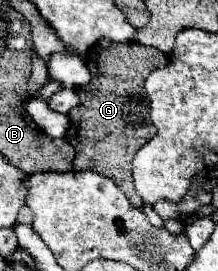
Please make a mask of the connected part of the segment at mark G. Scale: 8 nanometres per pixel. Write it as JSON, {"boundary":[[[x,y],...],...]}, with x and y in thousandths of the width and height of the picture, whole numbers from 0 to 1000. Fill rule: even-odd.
{"boundary":[[[468,140],[413,177],[413,192],[394,192],[385,221],[422,295],[349,332],[367,384],[312,421],[321,472],[303,487],[303,517],[349,539],[339,627],[440,627],[450,642],[514,657],[587,723],[587,738],[624,768],[651,768],[651,731],[615,701],[596,605],[615,568],[716,494],[716,472],[688,443],[688,391],[670,384],[661,295],[697,258],[752,251],[771,214],[716,177],[670,177],[624,155],[532,162],[495,140]]]}

